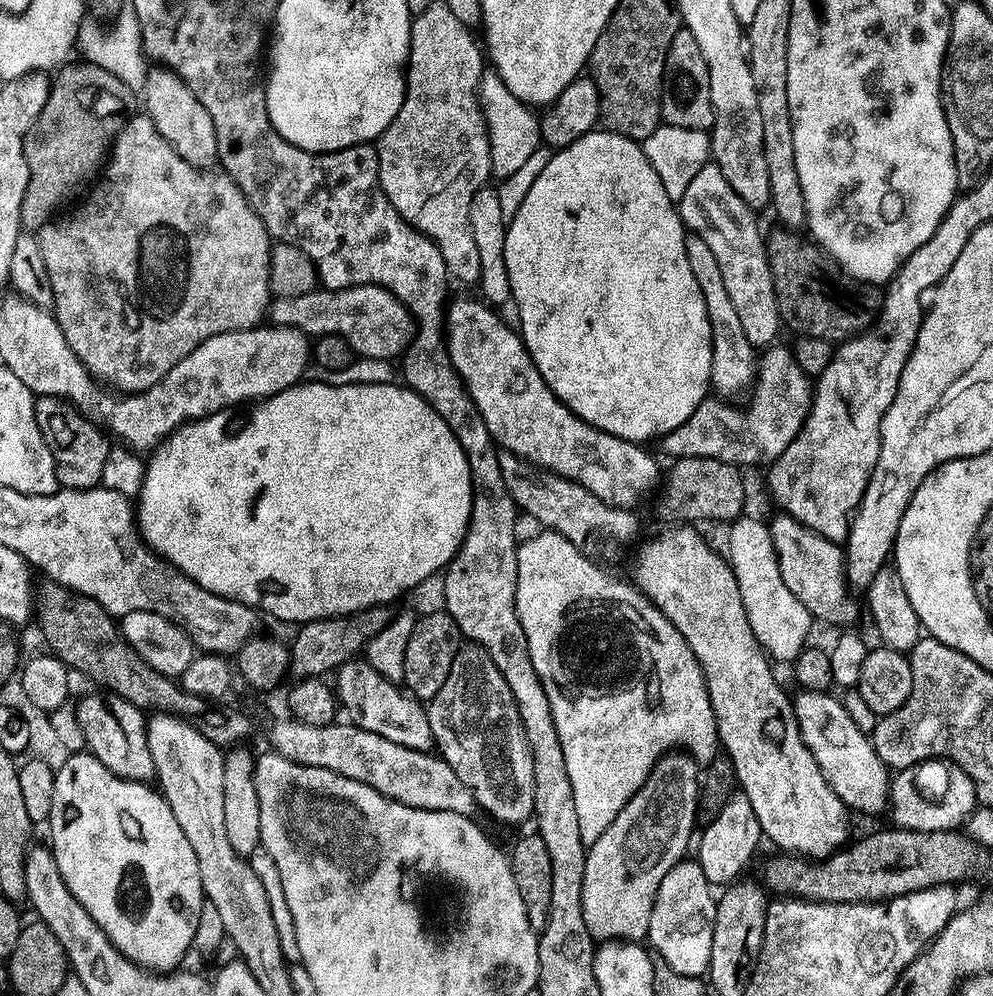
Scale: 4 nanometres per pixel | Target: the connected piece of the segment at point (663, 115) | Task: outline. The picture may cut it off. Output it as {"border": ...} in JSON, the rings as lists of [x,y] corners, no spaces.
{"border":[[[683,26],[678,34],[674,34],[674,42],[670,42],[670,50],[664,59],[660,119],[665,124],[684,127],[686,130],[705,131],[712,127],[710,70],[706,66],[706,58],[702,58],[702,50],[694,34],[690,34],[690,30]]]}

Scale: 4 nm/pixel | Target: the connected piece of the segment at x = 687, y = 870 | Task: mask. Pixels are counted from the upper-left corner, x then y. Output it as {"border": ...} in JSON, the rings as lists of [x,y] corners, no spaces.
{"border":[[[695,859],[681,860],[672,867],[670,874],[666,874],[666,878],[662,878],[662,886],[658,886],[658,894],[654,898],[654,910],[650,910],[650,930],[646,940],[651,951],[662,957],[670,966],[670,970],[678,970],[678,974],[699,977],[707,973],[710,966],[710,942],[714,942],[716,901],[713,885],[709,884],[706,874],[702,874],[702,866]]]}

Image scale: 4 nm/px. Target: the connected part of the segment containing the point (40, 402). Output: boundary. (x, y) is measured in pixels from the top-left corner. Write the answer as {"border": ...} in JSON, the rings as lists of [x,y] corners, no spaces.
{"border":[[[41,396],[36,401],[36,421],[50,446],[50,454],[56,467],[56,483],[60,488],[95,488],[102,478],[102,466],[106,466],[109,437],[95,420],[88,419],[67,400],[56,396]]]}

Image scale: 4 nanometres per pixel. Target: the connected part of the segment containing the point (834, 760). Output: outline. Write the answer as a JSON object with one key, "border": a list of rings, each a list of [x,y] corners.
{"border":[[[827,691],[797,693],[794,707],[802,742],[814,754],[814,762],[818,762],[818,770],[822,770],[822,778],[826,778],[830,790],[853,813],[876,816],[883,808],[885,811],[890,804],[890,769],[878,758],[871,739],[846,714],[843,699],[836,697],[835,700]]]}

